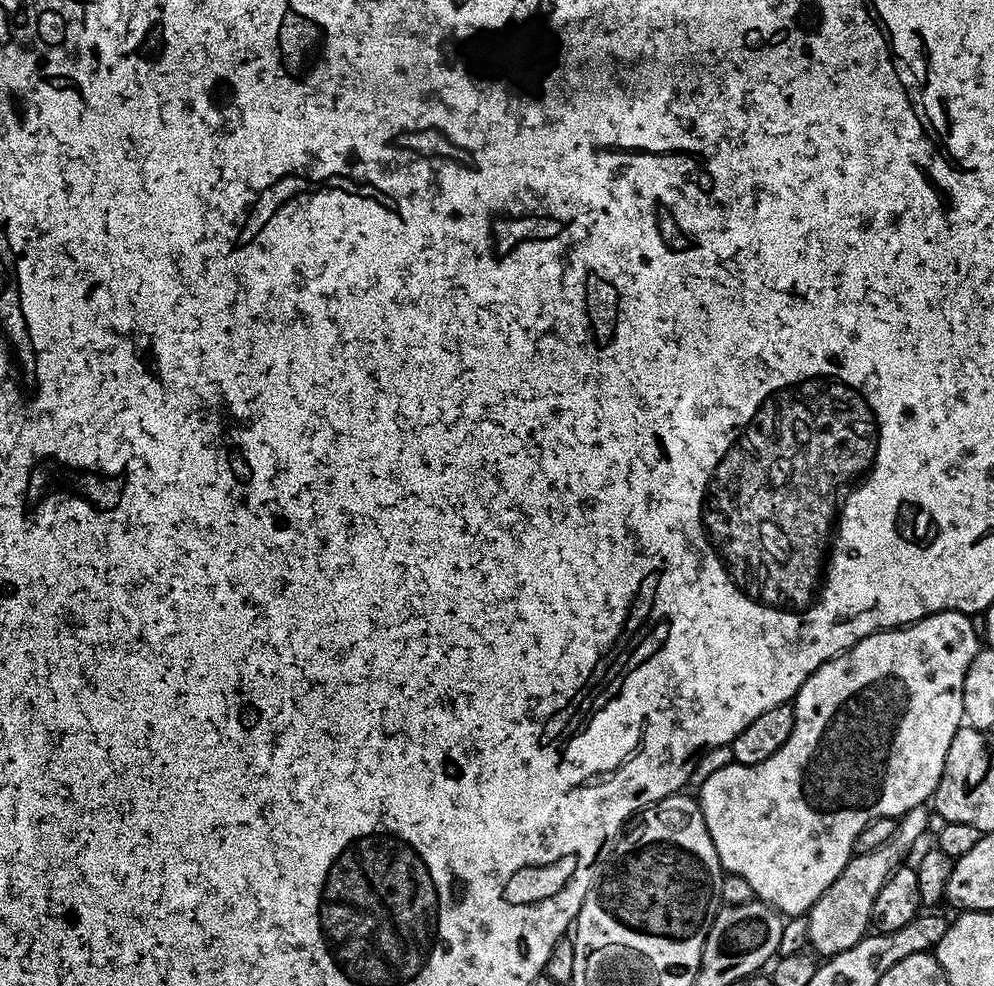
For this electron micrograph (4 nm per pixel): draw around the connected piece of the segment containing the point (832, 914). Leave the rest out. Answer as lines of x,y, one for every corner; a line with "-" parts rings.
921,806
911,808
896,820
894,834
878,850
870,850
866,854
855,854
847,866
838,874
838,878
818,898
812,911
807,913
808,941
811,951
827,958
842,950
850,950
869,931
872,924
874,898
878,898
878,890
882,890
882,882
901,863
900,860
920,840
920,835
928,832
929,809

